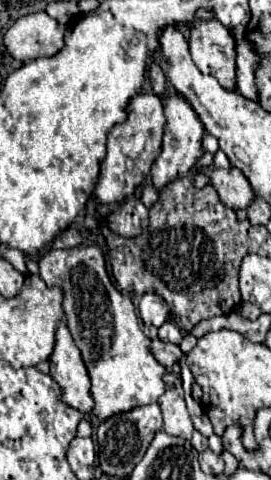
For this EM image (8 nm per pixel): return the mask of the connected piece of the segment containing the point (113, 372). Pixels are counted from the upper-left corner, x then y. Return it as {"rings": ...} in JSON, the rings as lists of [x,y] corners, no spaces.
{"rings":[[[80,245],[80,247],[72,247],[72,249],[56,249],[56,251],[52,249],[40,259],[38,265],[40,265],[40,277],[46,281],[46,285],[48,287],[58,285],[62,289],[62,295],[64,295],[62,307],[66,313],[66,321],[68,321],[74,343],[82,351],[82,359],[86,363],[88,375],[92,379],[90,393],[96,403],[92,409],[94,415],[100,421],[106,421],[108,417],[112,417],[116,413],[124,413],[128,409],[134,409],[136,405],[156,403],[158,397],[166,391],[166,385],[162,381],[166,369],[148,351],[150,339],[138,327],[138,315],[136,315],[132,299],[124,297],[110,281],[102,249],[96,245],[86,245],[86,247]]]}

